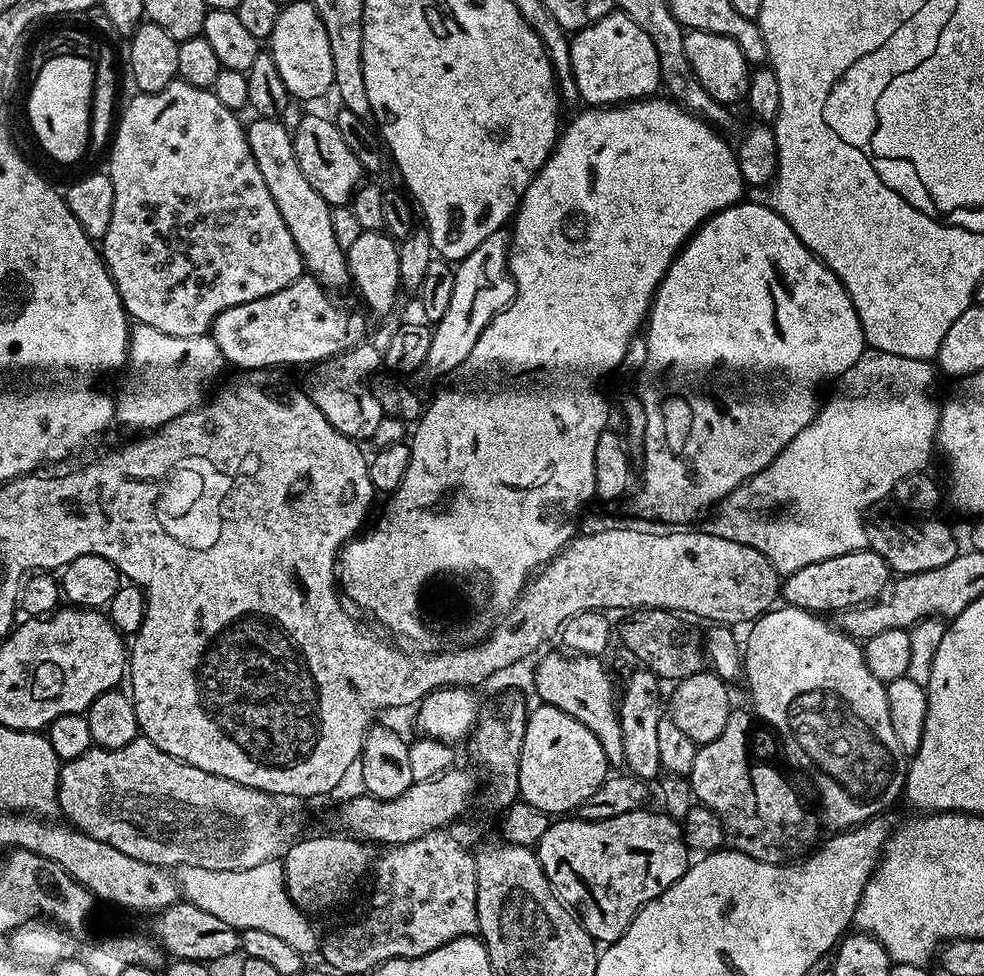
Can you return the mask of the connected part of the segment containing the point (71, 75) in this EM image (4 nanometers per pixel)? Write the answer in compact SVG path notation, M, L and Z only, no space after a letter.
M48 56L45 61L28 92L28 124L50 159L72 164L90 148L88 127L92 121L94 64L86 56Z

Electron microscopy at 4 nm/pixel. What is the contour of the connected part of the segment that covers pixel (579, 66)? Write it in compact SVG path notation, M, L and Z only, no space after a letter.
M613 10L606 14L606 18L575 33L571 42L572 73L580 91L580 100L585 105L615 106L657 95L661 87L658 50L654 50L650 34L646 34L646 30L642 30L642 26L626 13Z

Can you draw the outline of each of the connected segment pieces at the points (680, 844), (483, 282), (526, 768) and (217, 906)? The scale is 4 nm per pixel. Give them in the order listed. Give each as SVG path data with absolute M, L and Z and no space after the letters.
M648 811L618 814L618 818L605 820L560 818L550 824L545 836L539 840L540 865L550 886L560 900L576 913L577 920L593 940L601 945L613 944L628 929L634 917L651 900L674 886L674 882L678 882L690 867L690 849L684 839L683 827L663 811Z
M501 230L490 234L478 250L455 265L454 288L446 314L432 328L432 341L426 372L432 376L448 376L459 373L460 367L470 358L474 342L482 338L482 330L490 326L496 315L512 303L516 295L516 283L508 270L508 249L510 236Z
M545 703L529 713L520 755L520 796L524 802L549 814L572 814L598 791L609 774L610 765L598 738L582 722Z
M273 858L250 870L206 870L202 866L184 865L178 872L178 888L187 903L222 918L232 928L266 930L283 938L291 948L305 958L318 948L318 935L307 915L288 896L284 881L284 866Z

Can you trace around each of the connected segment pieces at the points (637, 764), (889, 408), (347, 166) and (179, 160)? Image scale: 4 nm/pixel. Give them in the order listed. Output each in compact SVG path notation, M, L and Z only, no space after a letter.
M647 670L639 671L629 674L618 704L624 742L624 763L631 775L639 780L652 782L652 779L655 781L662 772L662 758L658 751L658 724L666 719L666 700L665 697L664 700L660 697L662 684L658 677Z
M875 350L863 352L858 358L858 362L854 362L854 366L848 371L846 377L848 396L836 396L829 404L827 401L810 422L810 426L798 430L798 434L794 434L794 438L790 438L790 442L781 450L778 458L774 458L774 462L770 462L770 466L766 466L758 474L751 476L744 484L739 484L735 491L719 505L714 514L716 517L706 524L707 532L722 538L730 538L730 542L742 542L742 546L750 546L754 550L758 550L758 554L767 558L781 577L789 576L794 570L802 570L802 566L810 566L810 562L822 562L826 558L838 558L838 554L850 554L860 548L867 548L870 513L877 505L887 500L899 480L923 473L927 469L924 467L932 460L932 452L934 456L936 431L940 425L942 407L941 401L935 400L936 376L938 377L937 369L926 360L902 358L898 354L886 354Z
M304 116L294 124L294 150L298 158L298 166L302 166L302 174L306 174L306 182L322 194L322 198L329 206L336 204L347 205L355 196L357 188L361 187L362 178L365 179L364 167L354 158L350 146L346 146L342 134L338 134L335 123L324 116Z
M179 78L171 80L157 92L140 92L125 108L123 105L107 153L106 171L114 186L114 214L110 214L110 230L106 230L102 241L102 255L124 309L135 323L154 326L154 330L162 330L162 334L170 334L174 338L206 336L211 333L214 318L218 318L222 310L254 302L254 298L266 298L266 294L278 294L278 290L305 275L304 259L300 257L298 246L294 246L294 238L290 238L290 230L286 230L286 222L282 222L282 214L278 214L278 206L274 206L274 198L270 198L270 190L266 190L258 162L254 162L254 154L250 154L246 128L242 120L240 124L240 118L237 113L222 106L209 89L190 86Z

